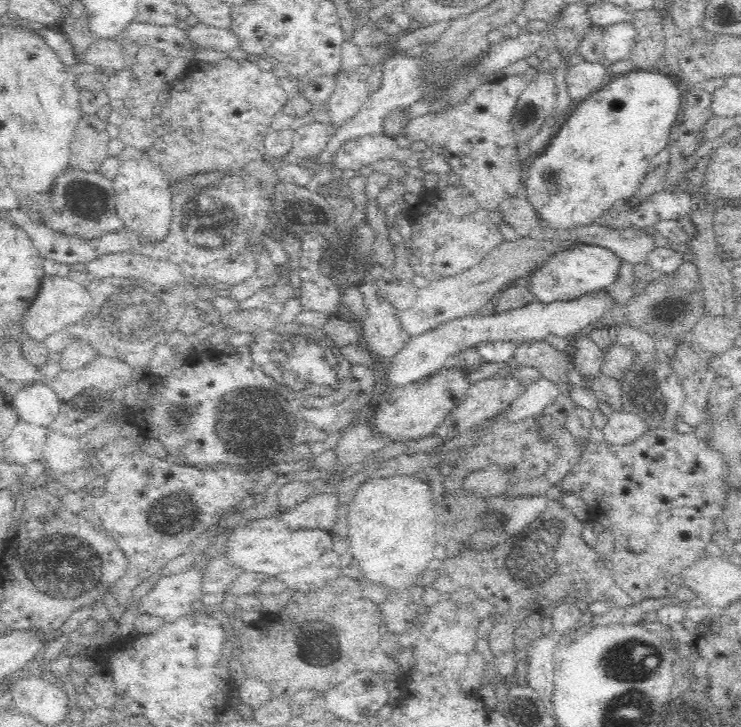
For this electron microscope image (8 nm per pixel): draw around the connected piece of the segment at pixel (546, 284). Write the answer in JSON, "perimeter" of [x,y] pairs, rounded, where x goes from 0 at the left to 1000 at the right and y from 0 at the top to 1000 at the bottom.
{"perimeter":[[[783,333],[772,344],[761,344],[745,352],[731,369],[726,369],[714,380],[714,393],[725,414],[734,417],[769,414],[791,407],[802,410],[831,399],[833,384],[839,380],[835,373],[838,362],[834,351],[816,338]]]}

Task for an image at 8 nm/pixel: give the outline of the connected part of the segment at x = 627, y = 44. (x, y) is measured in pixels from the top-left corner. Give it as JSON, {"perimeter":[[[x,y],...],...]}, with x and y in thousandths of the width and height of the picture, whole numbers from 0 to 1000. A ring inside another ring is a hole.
{"perimeter":[[[849,26],[812,39],[816,78],[823,87],[849,81],[857,63],[860,43]]]}

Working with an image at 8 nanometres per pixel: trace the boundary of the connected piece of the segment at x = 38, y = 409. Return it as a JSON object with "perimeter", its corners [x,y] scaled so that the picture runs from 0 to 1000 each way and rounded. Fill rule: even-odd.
{"perimeter":[[[49,528],[27,536],[19,550],[23,578],[65,586],[78,569],[78,550],[65,531]]]}

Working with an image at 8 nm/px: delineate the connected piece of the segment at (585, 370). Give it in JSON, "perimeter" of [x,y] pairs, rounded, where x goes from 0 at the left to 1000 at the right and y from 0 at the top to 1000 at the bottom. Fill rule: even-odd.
{"perimeter":[[[783,454],[768,464],[769,468],[769,501],[779,506],[785,516],[804,514],[808,512],[808,501],[816,481],[811,479],[796,461],[796,454]]]}

